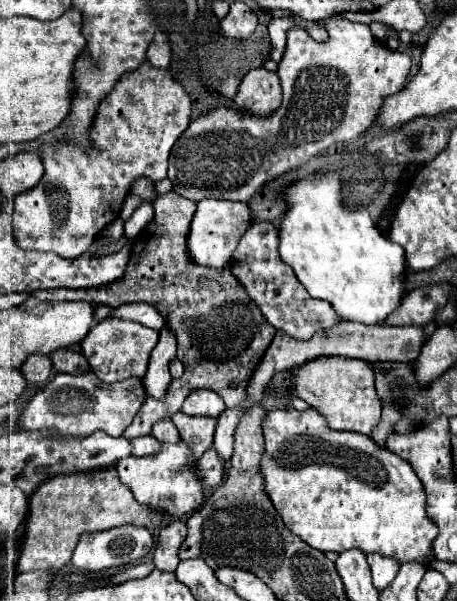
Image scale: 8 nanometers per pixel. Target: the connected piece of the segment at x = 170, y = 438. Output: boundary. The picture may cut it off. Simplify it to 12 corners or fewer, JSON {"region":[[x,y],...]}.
{"region":[[161,420],[151,432],[161,444],[179,442],[171,420]]}

